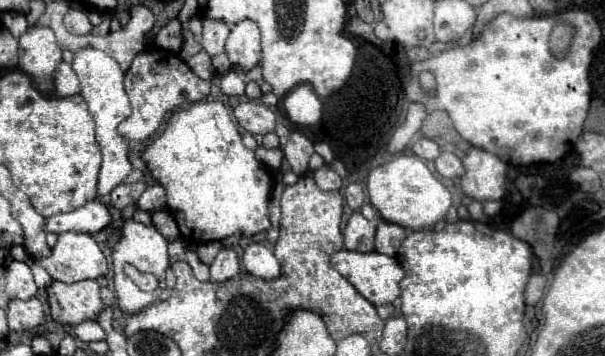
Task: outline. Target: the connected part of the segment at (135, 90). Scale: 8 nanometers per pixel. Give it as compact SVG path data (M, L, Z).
M152 50L142 52L134 58L130 70L126 72L126 92L132 100L132 114L118 126L120 134L130 140L148 140L154 136L160 126L162 118L176 106L200 102L210 94L210 82L198 78L186 62L178 56L168 54L166 50Z

